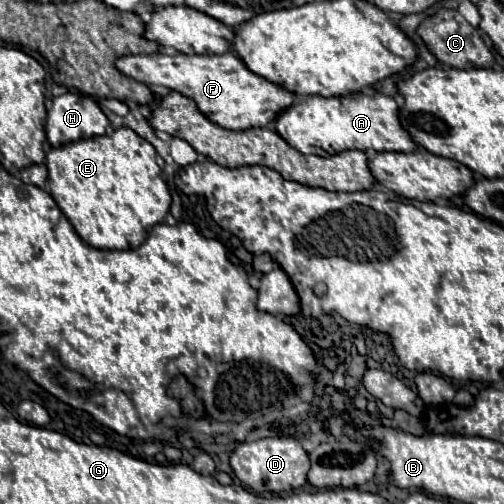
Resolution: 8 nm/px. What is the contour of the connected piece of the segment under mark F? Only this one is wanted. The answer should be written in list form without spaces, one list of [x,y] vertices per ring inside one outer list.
[[[229,50],[225,54],[127,54],[117,58],[117,70],[141,84],[159,84],[191,98],[199,112],[205,114],[213,124],[229,130],[265,128],[273,124],[273,118],[293,102],[293,94],[281,86],[249,72],[245,64]]]

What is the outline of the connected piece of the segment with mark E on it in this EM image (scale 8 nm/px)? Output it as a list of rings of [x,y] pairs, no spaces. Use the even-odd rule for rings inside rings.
[[[131,128],[53,148],[47,154],[51,196],[75,232],[93,248],[139,248],[151,228],[165,220],[171,206],[171,194],[155,156],[155,148]]]

